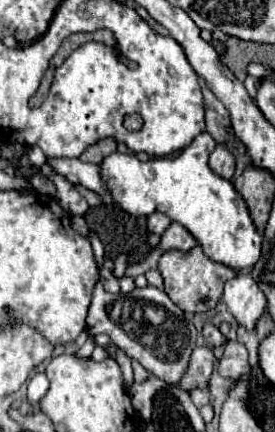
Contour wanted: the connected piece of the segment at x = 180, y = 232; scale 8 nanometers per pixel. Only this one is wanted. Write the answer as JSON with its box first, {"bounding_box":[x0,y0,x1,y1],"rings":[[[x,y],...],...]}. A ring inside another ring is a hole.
{"bounding_box":[159,222,197,252],"rings":[[[173,222],[169,230],[165,230],[165,234],[161,236],[161,244],[159,244],[161,250],[183,250],[183,252],[191,250],[193,246],[197,246],[195,236],[177,222]]]}

